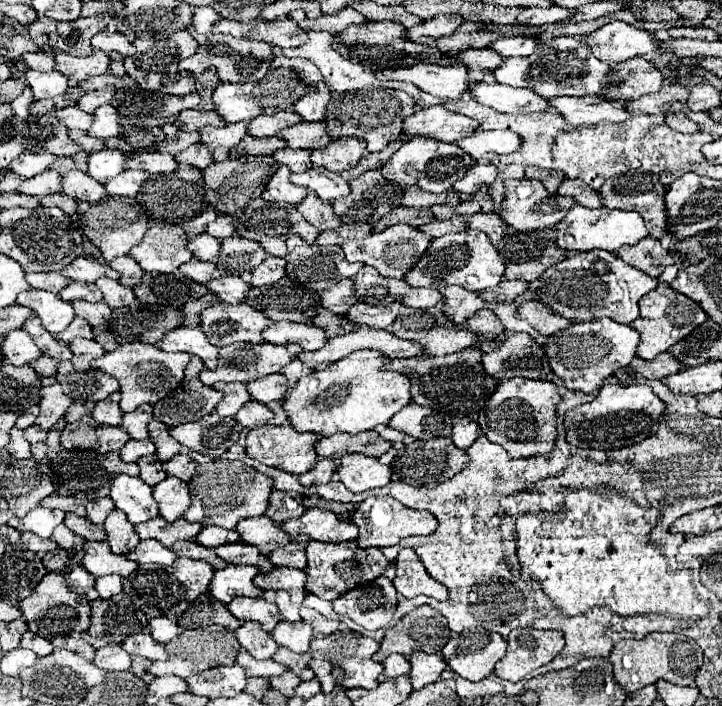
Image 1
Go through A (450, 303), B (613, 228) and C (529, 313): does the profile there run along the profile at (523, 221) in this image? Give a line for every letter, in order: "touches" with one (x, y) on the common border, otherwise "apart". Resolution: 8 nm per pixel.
A: apart
B: touches (564, 215)
C: apart

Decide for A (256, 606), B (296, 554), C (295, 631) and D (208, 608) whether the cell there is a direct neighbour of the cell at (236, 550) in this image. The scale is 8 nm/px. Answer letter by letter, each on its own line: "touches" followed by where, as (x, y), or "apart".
A: apart
B: touches (268, 561)
C: apart
D: apart

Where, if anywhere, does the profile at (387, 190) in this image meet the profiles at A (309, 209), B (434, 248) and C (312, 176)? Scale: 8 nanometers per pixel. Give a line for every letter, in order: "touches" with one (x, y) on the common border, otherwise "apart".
A: touches (336, 214)
B: apart
C: touches (345, 195)

